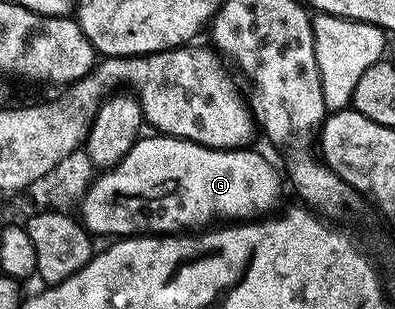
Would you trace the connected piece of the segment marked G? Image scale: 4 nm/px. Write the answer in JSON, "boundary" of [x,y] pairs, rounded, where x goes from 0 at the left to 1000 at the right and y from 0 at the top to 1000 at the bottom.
{"boundary":[[[370,434],[294,540],[258,550],[235,579],[200,660],[203,718],[218,748],[246,767],[344,767],[359,754],[468,754],[537,725],[539,706],[549,715],[648,712],[694,680],[689,670],[711,631],[711,579],[656,492],[630,485],[516,476],[478,450],[446,450],[441,437]]]}

